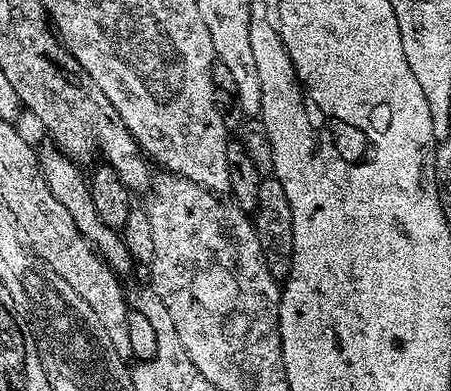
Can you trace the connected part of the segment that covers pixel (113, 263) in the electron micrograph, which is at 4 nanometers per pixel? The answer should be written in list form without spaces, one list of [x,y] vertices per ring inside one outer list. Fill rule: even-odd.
[[[40,146],[37,151],[39,168],[43,170],[43,176],[49,189],[57,197],[57,201],[61,201],[61,205],[65,205],[69,213],[73,213],[73,221],[77,221],[77,229],[81,229],[81,233],[93,244],[99,256],[107,262],[108,267],[116,273],[124,273],[123,271],[129,270],[130,267],[133,267],[133,260],[126,247],[126,241],[116,228],[103,223],[101,217],[97,215],[88,180],[79,172],[82,171],[80,164],[75,163],[58,146],[50,146],[43,148]]]

